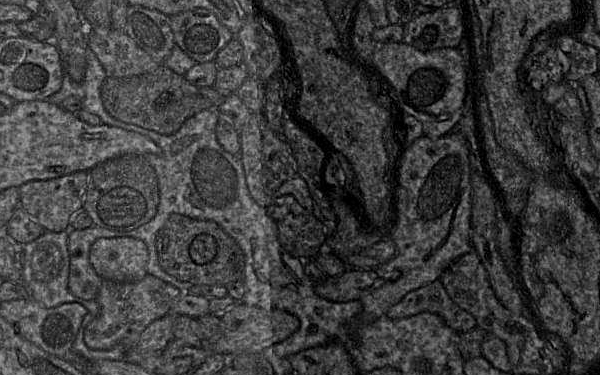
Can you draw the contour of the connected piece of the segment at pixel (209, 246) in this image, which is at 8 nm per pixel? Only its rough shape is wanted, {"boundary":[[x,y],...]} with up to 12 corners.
{"boundary":[[170,214],[161,268],[188,286],[243,278],[242,249],[213,220]]}

